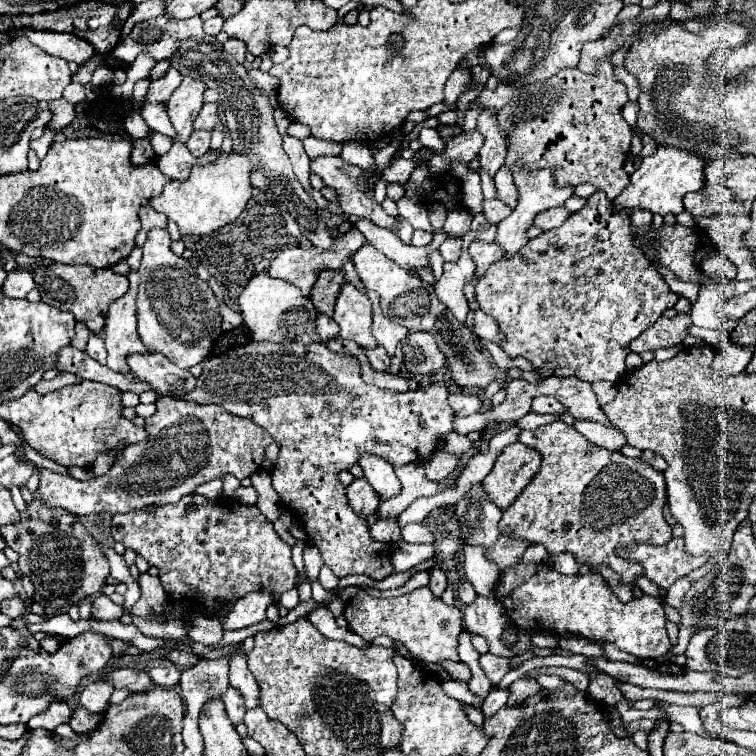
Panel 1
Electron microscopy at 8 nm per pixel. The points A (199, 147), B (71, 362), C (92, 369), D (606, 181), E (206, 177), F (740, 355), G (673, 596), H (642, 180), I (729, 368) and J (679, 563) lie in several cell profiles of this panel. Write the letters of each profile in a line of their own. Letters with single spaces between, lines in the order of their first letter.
A
B C
D
E
F I
G
H
J

